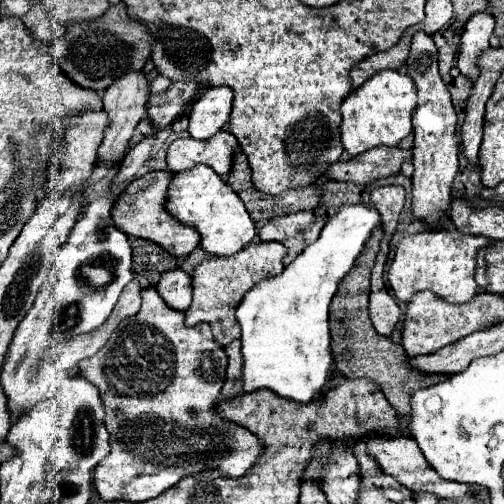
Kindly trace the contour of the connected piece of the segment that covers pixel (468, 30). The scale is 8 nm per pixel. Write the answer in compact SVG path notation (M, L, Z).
M476 12L464 26L456 66L472 82L476 82L476 78L480 74L476 68L476 58L490 46L488 40L490 40L492 32L494 32L494 16L488 12Z

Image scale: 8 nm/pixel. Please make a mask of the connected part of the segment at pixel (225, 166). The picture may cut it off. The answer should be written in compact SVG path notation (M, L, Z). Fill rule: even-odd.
M224 130L216 132L216 136L208 140L178 138L168 146L166 164L170 172L182 172L192 168L194 164L206 164L226 180L232 168L232 154L236 146L236 138Z

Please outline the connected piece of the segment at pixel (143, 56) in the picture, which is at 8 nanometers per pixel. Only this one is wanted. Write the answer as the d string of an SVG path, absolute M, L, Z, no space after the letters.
M124 2L110 6L104 16L96 20L68 24L66 32L58 38L58 52L56 40L50 44L50 56L56 60L56 64L60 64L60 70L68 74L74 84L96 92L106 90L126 70L142 70L150 52L152 36L148 36L144 24L126 14Z

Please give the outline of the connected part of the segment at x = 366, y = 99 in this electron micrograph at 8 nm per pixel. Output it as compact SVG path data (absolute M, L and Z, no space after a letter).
M382 70L342 102L342 142L350 156L358 156L376 146L398 146L412 132L412 112L416 108L416 86L410 76L396 70Z

